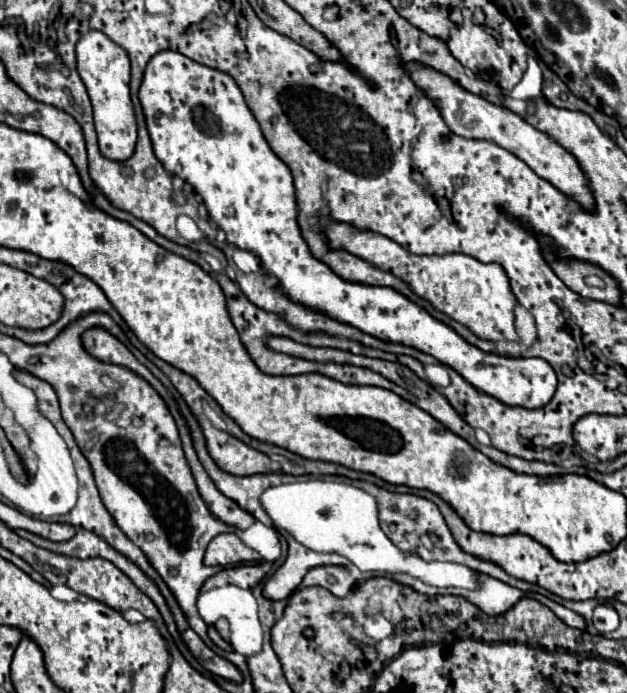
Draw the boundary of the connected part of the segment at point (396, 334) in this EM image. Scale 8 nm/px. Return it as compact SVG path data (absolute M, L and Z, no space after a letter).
M159 51L147 63L145 77L139 89L139 99L147 119L153 151L157 159L163 163L163 167L169 173L181 177L185 183L189 183L195 189L195 193L201 195L209 211L209 219L219 229L225 231L227 243L245 251L253 251L261 259L261 265L267 269L267 273L279 279L279 285L291 297L291 301L303 303L305 307L317 309L319 313L329 313L329 317L341 323L349 323L373 337L393 341L393 343L403 343L423 353L429 353L435 359L439 359L443 365L455 369L475 389L495 397L497 401L505 405L521 407L521 409L541 409L553 399L557 377L553 367L547 361L485 353L479 347L467 343L461 335L457 335L445 323L433 319L423 307L415 305L413 301L409 301L405 295L397 293L395 289L345 281L337 277L323 261L313 257L297 223L299 209L295 199L293 173L269 147L257 119L253 117L251 109L247 107L243 99L241 89L227 73L195 63L177 51Z

